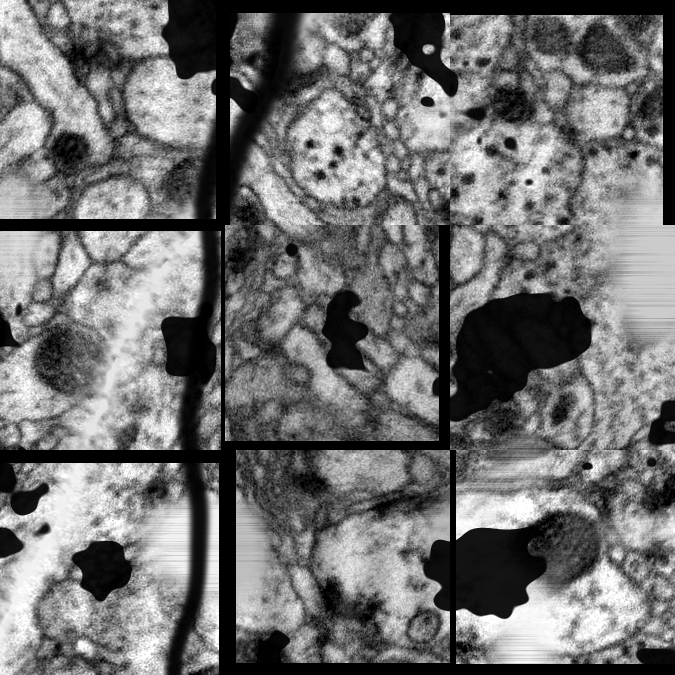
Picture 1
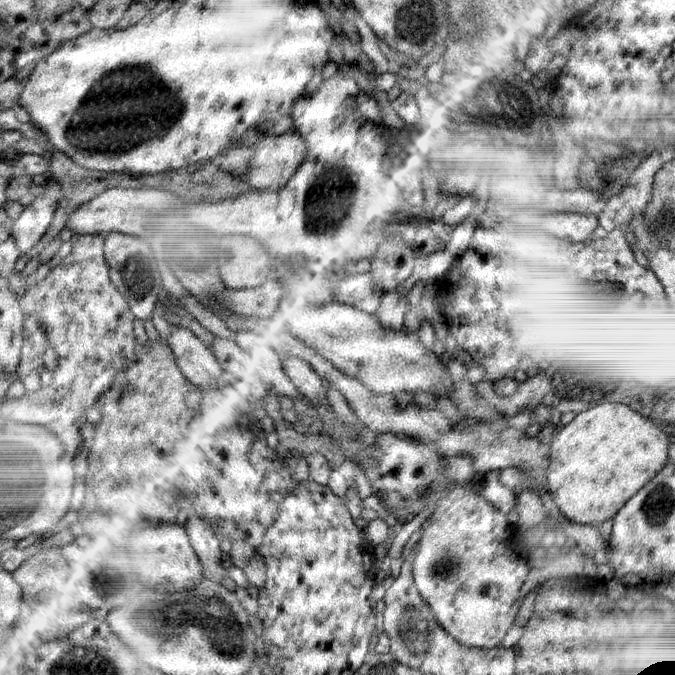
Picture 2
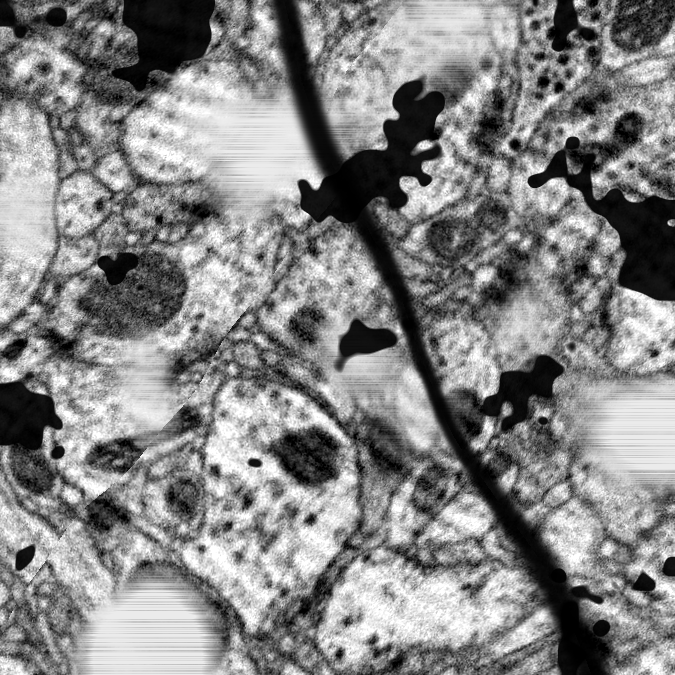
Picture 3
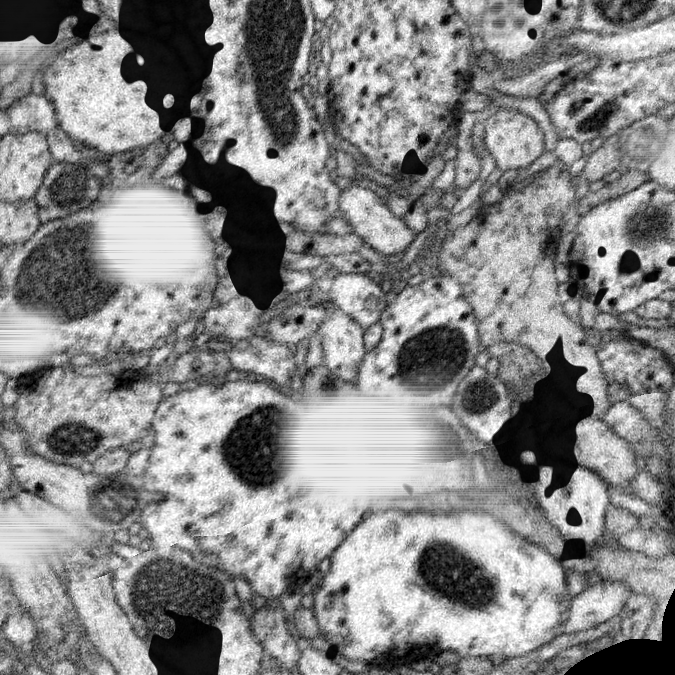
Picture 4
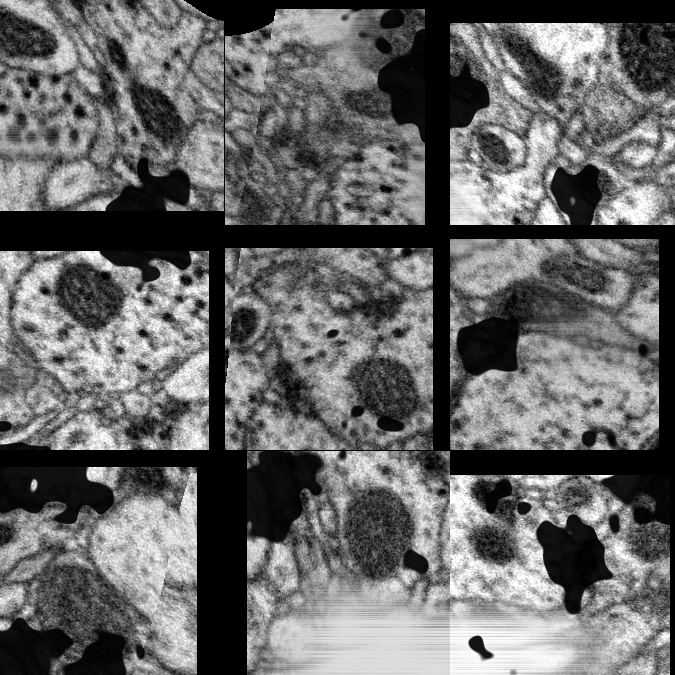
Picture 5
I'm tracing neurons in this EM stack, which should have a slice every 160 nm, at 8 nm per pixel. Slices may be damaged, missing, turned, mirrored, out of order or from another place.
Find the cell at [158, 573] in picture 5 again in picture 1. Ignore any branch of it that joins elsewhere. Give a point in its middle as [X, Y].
[188, 103]

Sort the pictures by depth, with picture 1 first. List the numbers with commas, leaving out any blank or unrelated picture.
1, 2, 4, 3, 5

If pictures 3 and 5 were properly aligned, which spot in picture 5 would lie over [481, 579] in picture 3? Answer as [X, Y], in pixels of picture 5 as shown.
[653, 218]

